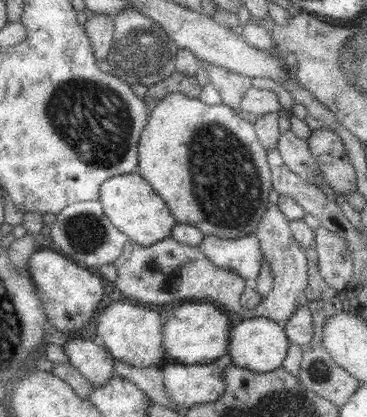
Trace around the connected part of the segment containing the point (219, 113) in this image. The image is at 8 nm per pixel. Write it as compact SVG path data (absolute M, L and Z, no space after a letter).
M174 92L159 100L154 109L149 113L147 124L143 129L138 145L137 172L153 187L159 196L167 203L179 224L189 224L198 228L205 235L220 236L225 239L256 234L256 230L263 214L268 209L269 192L272 189L272 172L268 163L266 148L260 144L256 136L254 124L241 119L236 111L223 103L217 105L205 104L201 99L185 96L183 93Z

